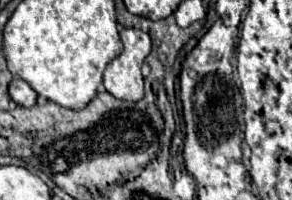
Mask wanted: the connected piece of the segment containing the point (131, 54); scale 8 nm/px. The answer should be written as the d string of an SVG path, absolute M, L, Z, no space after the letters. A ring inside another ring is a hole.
M122 29L120 39L124 51L106 65L104 69L104 87L118 99L140 101L144 97L144 81L140 67L150 53L150 37L140 29Z

